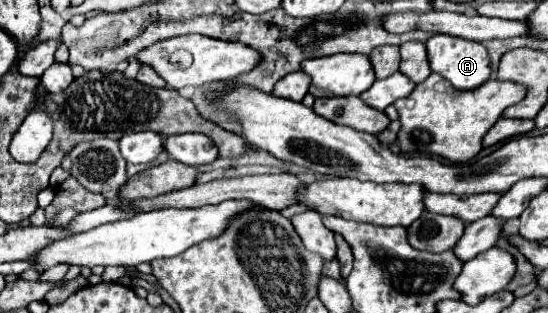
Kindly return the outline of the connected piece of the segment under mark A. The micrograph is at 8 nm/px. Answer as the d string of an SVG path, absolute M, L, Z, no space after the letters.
M434 34L426 42L428 50L428 60L432 72L438 72L442 78L446 78L456 90L474 90L482 86L490 78L490 60L488 52L482 44L466 38L456 38L448 34Z

